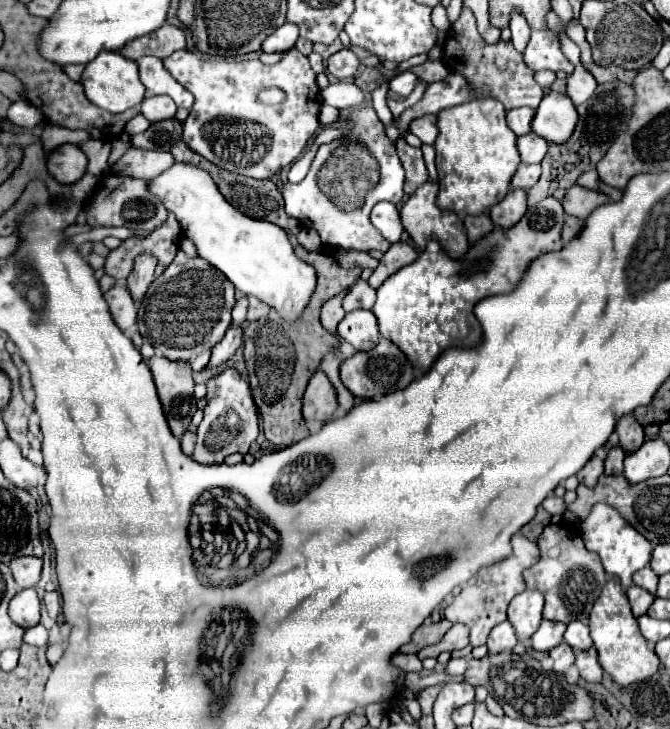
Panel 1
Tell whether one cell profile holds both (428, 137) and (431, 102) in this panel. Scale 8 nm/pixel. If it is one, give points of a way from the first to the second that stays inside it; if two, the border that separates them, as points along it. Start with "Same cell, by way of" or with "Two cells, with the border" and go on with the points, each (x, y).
Two cells, with the border (409, 131), (410, 123), (415, 118), (424, 115), (438, 115)

